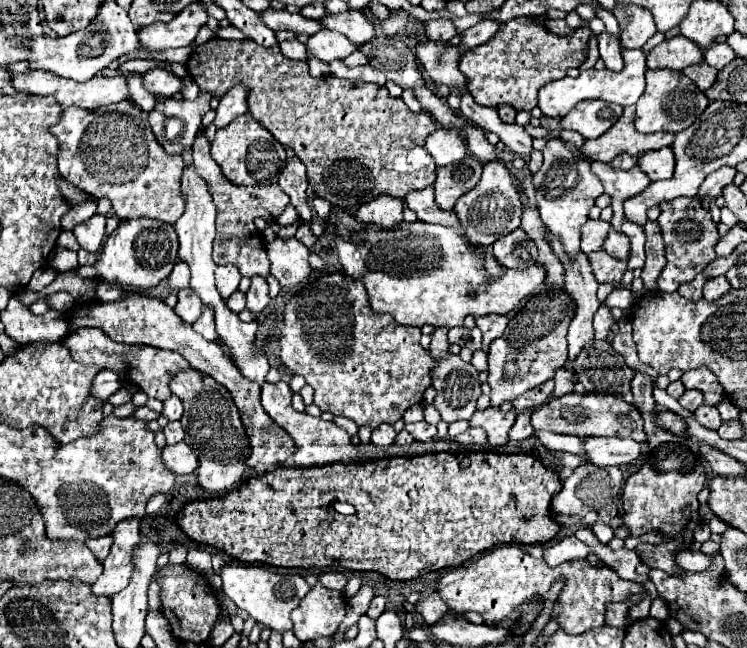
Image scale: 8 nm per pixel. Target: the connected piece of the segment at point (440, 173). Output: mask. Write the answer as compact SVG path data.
M465 156L457 164L447 164L445 168L437 168L435 180L435 204L441 210L451 210L455 200L469 192L481 178L481 162L473 156Z

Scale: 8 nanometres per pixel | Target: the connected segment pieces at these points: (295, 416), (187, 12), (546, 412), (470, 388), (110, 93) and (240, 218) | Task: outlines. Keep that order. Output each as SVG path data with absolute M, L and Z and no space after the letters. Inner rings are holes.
M265 382L261 388L261 404L265 408L265 412L293 438L295 442L295 454L293 454L293 462L297 466L325 466L325 464L333 464L333 462L351 462L357 460L359 454L355 450L355 446L351 444L351 436L339 428L333 422L325 422L320 417L309 416L307 412L297 412L291 406L291 388L287 382L275 382L269 384Z
M191 4L179 12L171 22L153 22L137 30L139 48L145 52L161 52L169 48L183 48L193 44L199 28L205 24L207 14L201 4Z
M565 394L561 398L549 400L545 406L531 412L533 430L547 430L555 434L573 434L573 436L615 436L615 438L633 438L645 442L643 420L639 410L625 402L621 396L611 394Z
M437 328L435 334L431 336L431 346L429 352L435 360L435 366L431 368L431 388L437 392L433 406L439 410L441 420L451 424L457 420L469 420L469 416L473 416L475 412L475 404L477 398L481 396L481 382L477 378L477 370L469 364L463 362L461 356L453 356L449 352L449 342L447 342L447 328Z
M29 70L25 74L9 72L9 74L11 74L11 84L17 92L23 92L23 94L29 94L29 96L53 96L61 108L79 106L79 108L85 108L85 110L93 110L97 106L105 106L105 104L113 104L117 100L131 98L129 90L127 90L127 84L125 84L125 78L95 76L87 82L75 82L75 80L61 78L53 72L45 72L45 70Z
M203 134L197 136L193 144L193 164L195 172L207 180L209 192L213 192L213 202L217 206L217 240L213 244L213 260L217 264L233 264L239 268L241 276L267 276L270 274L270 261L265 247L261 242L257 242L257 228L253 220L260 217L269 224L275 223L279 214L285 210L289 204L289 196L279 188L279 184L269 184L269 186L235 186L231 184L221 168L217 166L215 160L211 160L209 154L209 142Z

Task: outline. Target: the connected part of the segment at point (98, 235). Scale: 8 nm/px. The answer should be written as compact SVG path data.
M99 214L91 216L83 224L75 226L73 234L81 248L85 248L91 254L97 254L103 246L103 238L105 238L105 216L99 216Z

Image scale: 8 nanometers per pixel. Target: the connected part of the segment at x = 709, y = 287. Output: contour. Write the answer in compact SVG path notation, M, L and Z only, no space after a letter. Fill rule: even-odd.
M717 276L717 278L709 278L703 286L703 298L705 300L717 300L721 298L723 294L727 294L731 290L729 282L725 276Z

